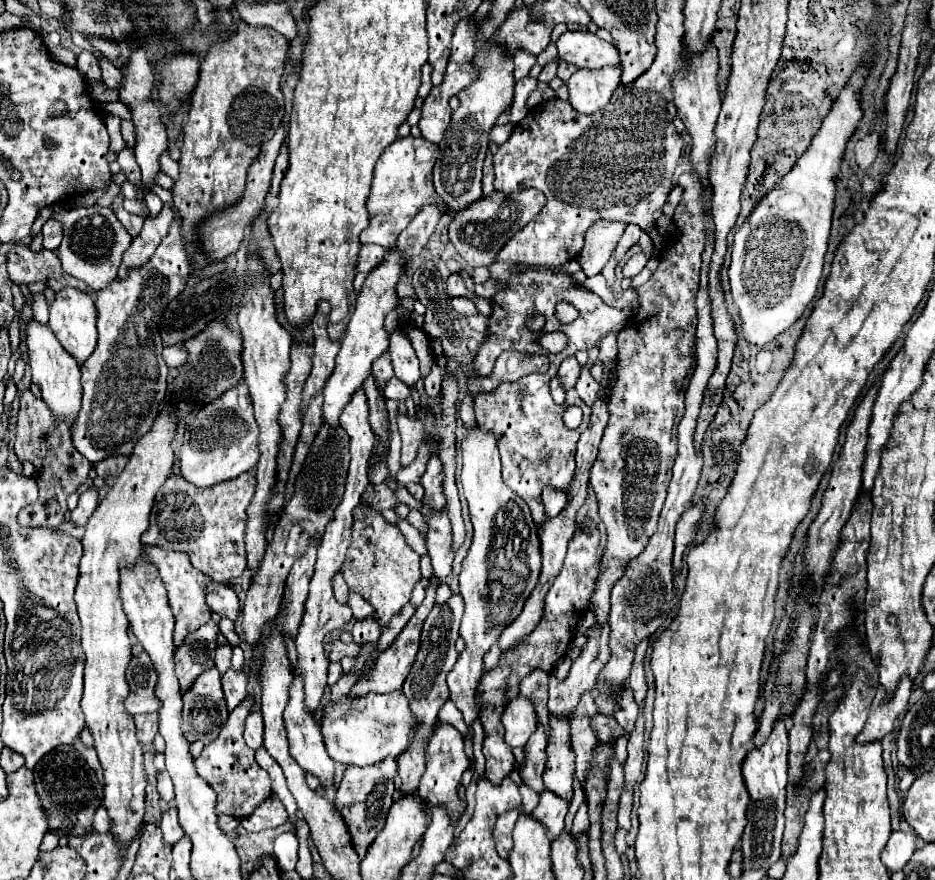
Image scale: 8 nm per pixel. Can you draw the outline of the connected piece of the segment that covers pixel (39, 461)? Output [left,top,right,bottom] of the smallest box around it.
[16,389,92,527]

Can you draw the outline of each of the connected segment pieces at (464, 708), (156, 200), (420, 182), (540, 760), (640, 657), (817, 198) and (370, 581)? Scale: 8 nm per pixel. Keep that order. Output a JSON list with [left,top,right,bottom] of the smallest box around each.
[[448,425,542,727],[144,192,163,217],[360,137,440,247],[520,725,546,793],[630,639,648,701],[728,65,868,345],[342,505,420,631]]

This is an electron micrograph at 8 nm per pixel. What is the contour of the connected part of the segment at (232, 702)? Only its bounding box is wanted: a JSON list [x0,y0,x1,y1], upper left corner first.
[222,671,248,711]

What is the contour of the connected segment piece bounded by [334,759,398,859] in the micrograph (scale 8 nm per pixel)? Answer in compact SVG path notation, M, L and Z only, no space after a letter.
M386 759L380 765L372 765L372 767L354 767L350 765L344 771L344 779L340 783L340 787L336 789L336 807L340 809L350 837L352 837L352 847L356 849L358 857L364 859L368 847L372 845L372 841L376 839L376 833L380 833L380 829L384 827L384 817L388 813L388 809L392 807L394 801L394 775L398 771L398 765L394 759Z

